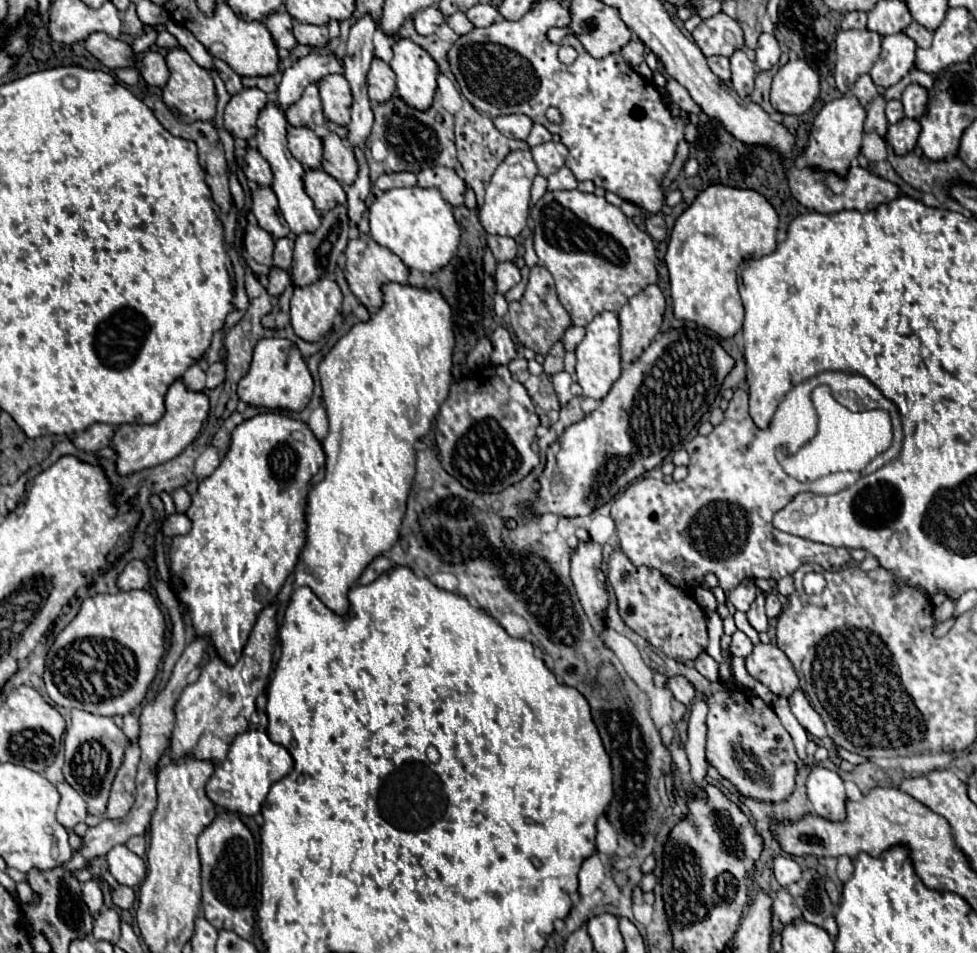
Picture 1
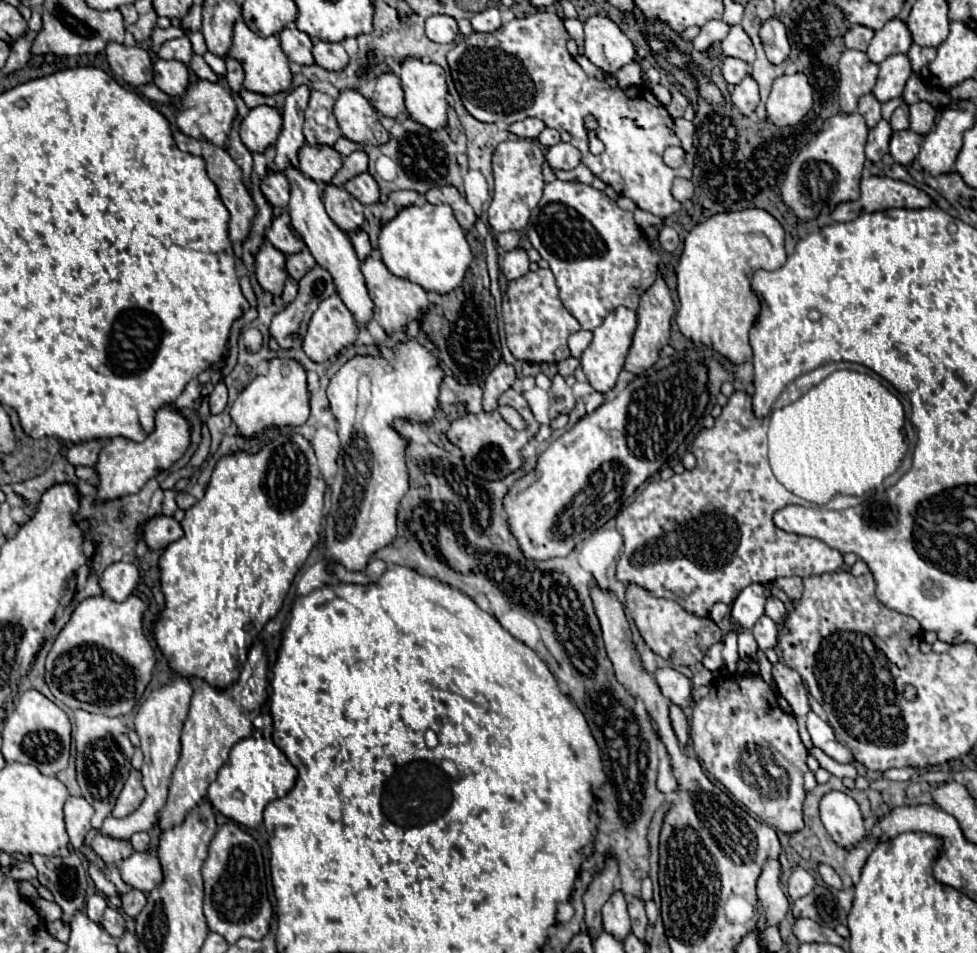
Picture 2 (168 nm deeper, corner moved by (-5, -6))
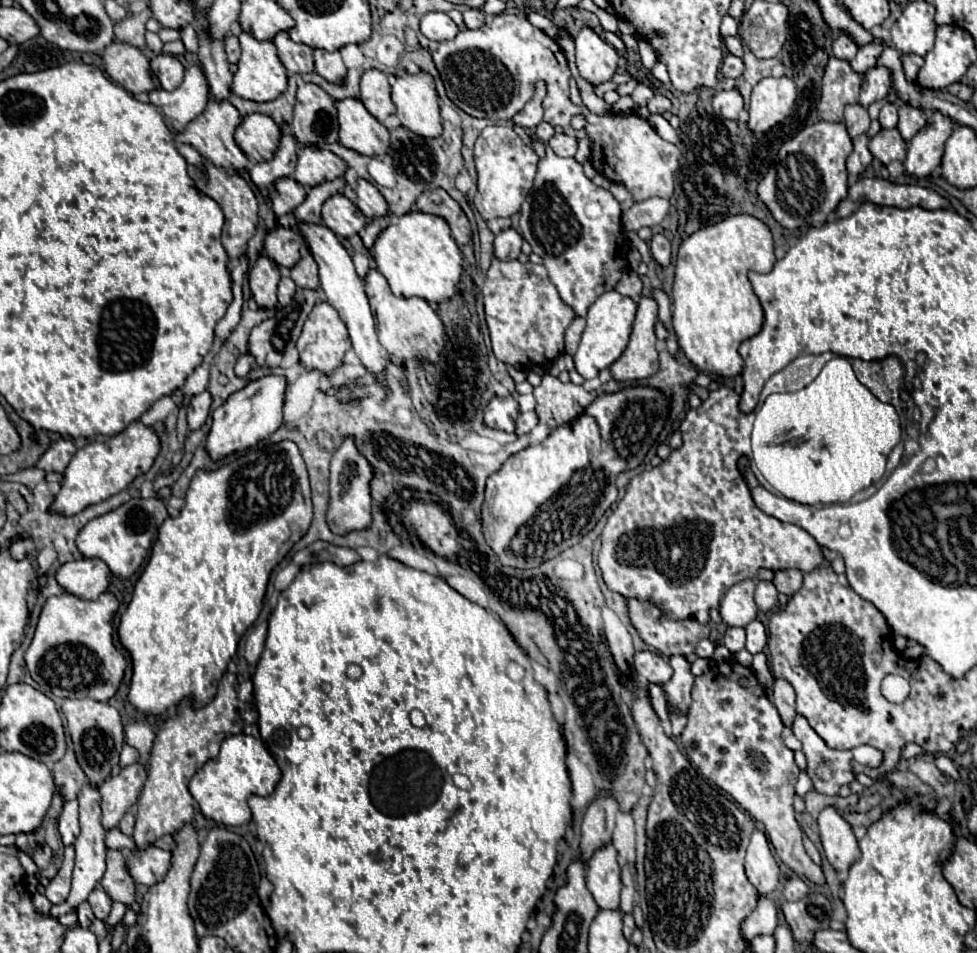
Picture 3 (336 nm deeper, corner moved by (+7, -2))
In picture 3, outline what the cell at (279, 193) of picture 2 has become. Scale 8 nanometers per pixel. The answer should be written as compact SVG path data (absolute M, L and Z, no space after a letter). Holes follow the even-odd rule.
M278 178L268 190L268 198L276 216L282 216L290 214L298 206L298 202L306 198L306 192L298 182L294 182L294 178Z

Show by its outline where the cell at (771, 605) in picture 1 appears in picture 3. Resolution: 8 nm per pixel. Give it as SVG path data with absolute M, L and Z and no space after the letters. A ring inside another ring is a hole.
M768 580L758 582L758 584L756 584L754 600L756 600L756 606L758 606L762 612L768 612L768 610L776 604L776 600L778 600L778 590L776 590L774 584L768 582Z

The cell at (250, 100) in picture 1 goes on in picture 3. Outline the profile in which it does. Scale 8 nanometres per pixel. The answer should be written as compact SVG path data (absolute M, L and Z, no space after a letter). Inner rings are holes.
M266 114L244 116L240 126L234 132L234 140L236 140L238 148L248 156L250 162L262 162L262 160L270 158L270 154L274 154L274 146L278 146L278 138L280 138L280 126Z

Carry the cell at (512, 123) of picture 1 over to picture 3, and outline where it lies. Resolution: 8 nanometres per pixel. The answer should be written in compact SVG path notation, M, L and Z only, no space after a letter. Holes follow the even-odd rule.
M539 81L535 84L535 92L532 101L524 106L524 110L520 110L514 118L512 124L534 130L534 126L538 126L542 122L542 102L546 96L545 83Z

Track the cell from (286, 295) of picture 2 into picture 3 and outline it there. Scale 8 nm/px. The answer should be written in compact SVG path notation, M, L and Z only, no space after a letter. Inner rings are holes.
M284 276L278 284L278 304L286 306L290 302L290 298L294 296L294 290L296 290L296 284L288 276Z

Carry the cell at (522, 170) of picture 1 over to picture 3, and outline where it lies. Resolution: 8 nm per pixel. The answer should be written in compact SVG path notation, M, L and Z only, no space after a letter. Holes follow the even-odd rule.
M486 126L474 144L474 160L478 170L478 192L474 206L488 222L494 218L510 218L516 214L532 188L538 156L530 150L510 126Z

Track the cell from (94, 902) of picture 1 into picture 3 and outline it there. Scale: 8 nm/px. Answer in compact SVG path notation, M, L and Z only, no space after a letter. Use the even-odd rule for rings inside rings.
M82 902L78 906L78 922L80 922L80 926L86 926L88 928L92 924L92 920L94 920L94 914L92 914L90 904L88 902Z

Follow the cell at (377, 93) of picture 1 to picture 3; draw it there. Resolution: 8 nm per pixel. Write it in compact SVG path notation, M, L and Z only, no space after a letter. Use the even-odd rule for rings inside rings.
M366 70L360 80L360 100L366 106L366 110L378 118L380 122L386 120L386 116L396 112L396 106L390 98L390 84L388 76L380 70Z

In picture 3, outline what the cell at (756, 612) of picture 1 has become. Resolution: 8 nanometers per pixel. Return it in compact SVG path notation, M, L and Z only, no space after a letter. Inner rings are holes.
M752 620L746 626L746 650L750 654L762 652L766 648L766 628L760 620Z

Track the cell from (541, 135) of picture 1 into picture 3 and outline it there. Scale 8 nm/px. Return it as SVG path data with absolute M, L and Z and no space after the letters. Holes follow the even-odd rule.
M540 122L534 130L534 136L540 140L540 142L548 142L552 136L554 136L554 128L548 124L548 122Z

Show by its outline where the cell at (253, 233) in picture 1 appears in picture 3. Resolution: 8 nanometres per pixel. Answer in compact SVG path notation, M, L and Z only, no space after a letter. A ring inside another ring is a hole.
M258 256L258 260L248 272L248 280L250 280L252 296L260 308L274 308L278 304L276 288L280 280L280 270L272 258Z

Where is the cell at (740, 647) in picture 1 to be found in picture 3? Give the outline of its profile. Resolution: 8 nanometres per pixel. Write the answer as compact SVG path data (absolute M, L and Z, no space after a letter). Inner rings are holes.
M728 628L726 634L724 634L724 646L736 654L738 650L744 648L744 642L746 642L746 636L744 636L744 628Z

